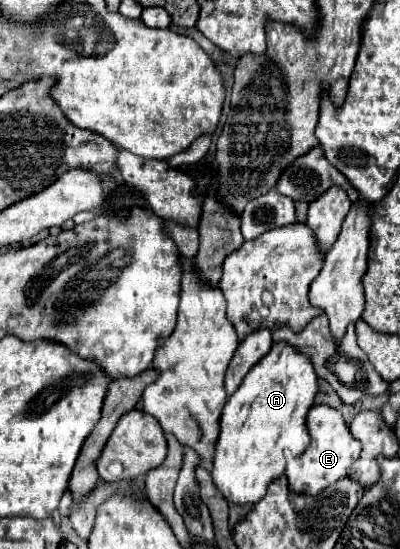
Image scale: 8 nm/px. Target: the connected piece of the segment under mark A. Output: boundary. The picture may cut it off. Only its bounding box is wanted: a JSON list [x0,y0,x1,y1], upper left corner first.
[210,342,318,506]

